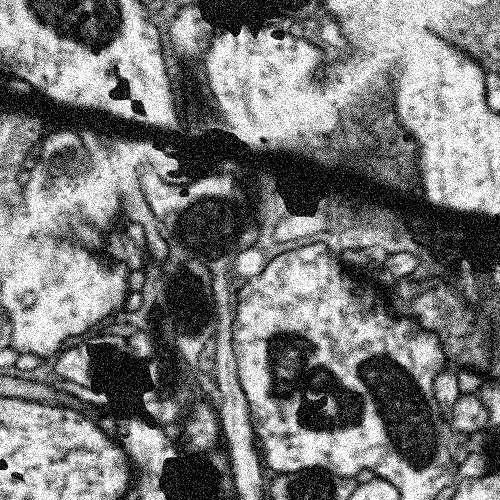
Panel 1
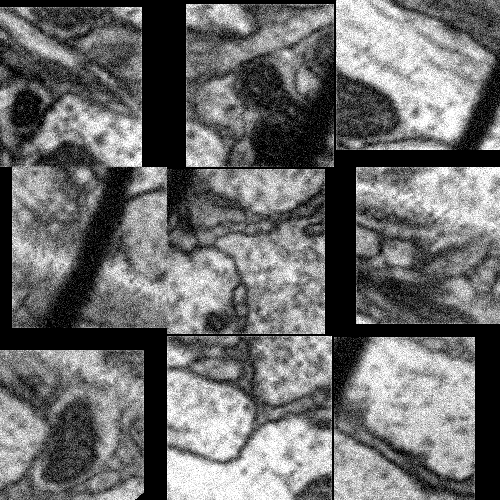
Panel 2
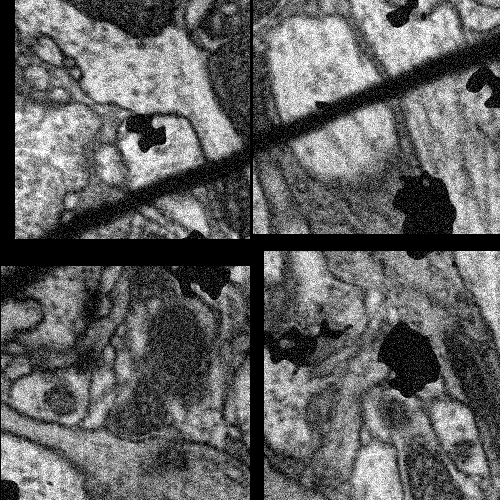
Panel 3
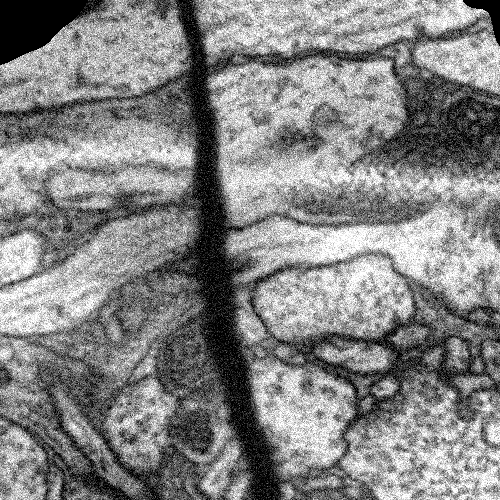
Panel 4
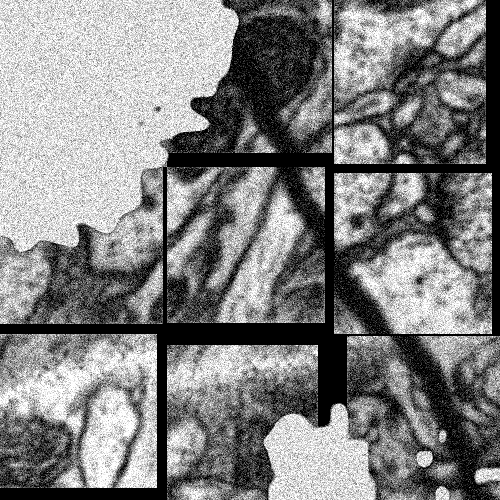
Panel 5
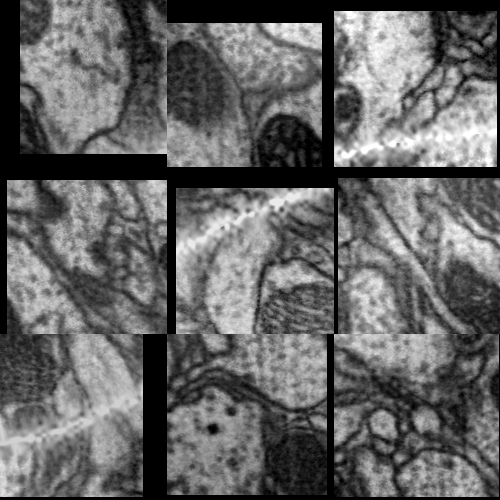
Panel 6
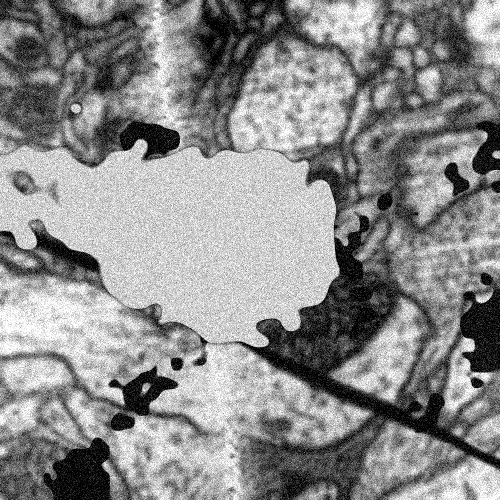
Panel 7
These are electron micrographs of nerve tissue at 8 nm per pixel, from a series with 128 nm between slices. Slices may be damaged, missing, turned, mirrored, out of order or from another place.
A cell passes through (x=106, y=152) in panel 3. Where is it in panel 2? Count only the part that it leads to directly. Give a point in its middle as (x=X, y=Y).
(x=227, y=370)

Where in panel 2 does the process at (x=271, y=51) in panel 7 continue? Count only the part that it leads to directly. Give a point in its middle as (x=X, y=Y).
(x=174, y=407)

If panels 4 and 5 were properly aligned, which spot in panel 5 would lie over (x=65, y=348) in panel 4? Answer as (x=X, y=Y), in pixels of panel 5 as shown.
(x=216, y=470)

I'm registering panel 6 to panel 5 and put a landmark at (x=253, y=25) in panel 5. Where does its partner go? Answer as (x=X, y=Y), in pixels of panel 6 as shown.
(x=201, y=47)

